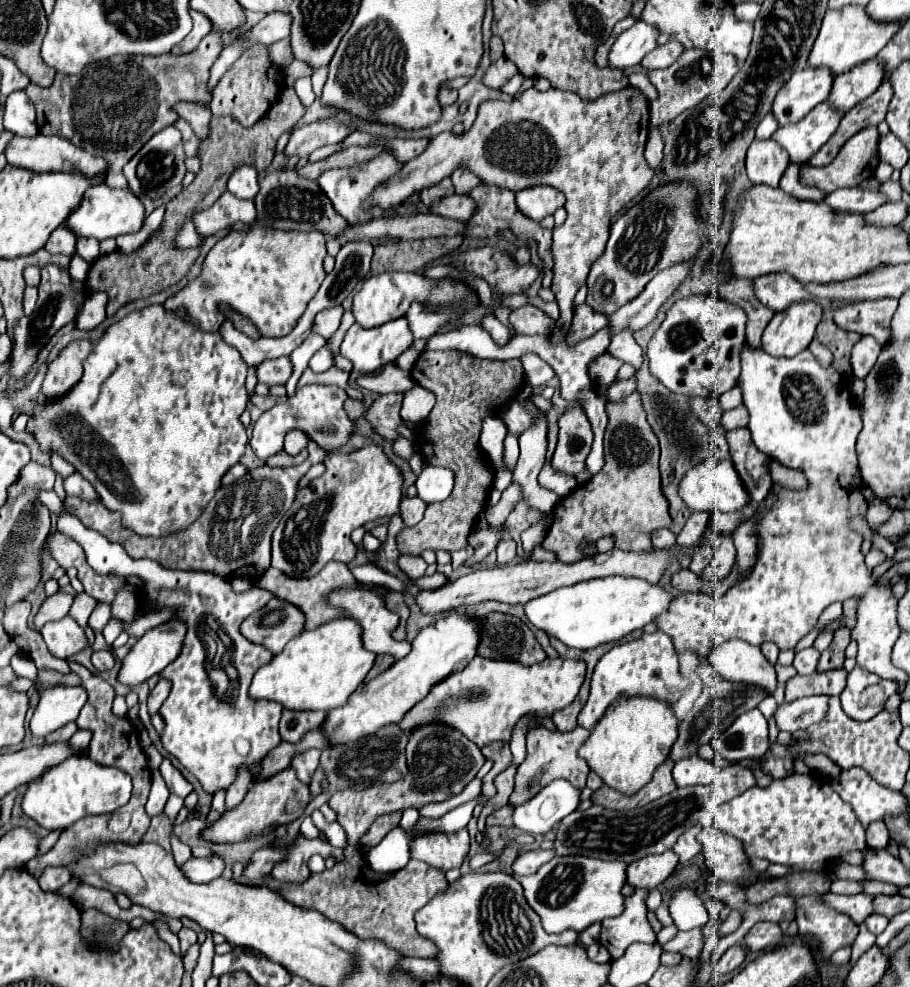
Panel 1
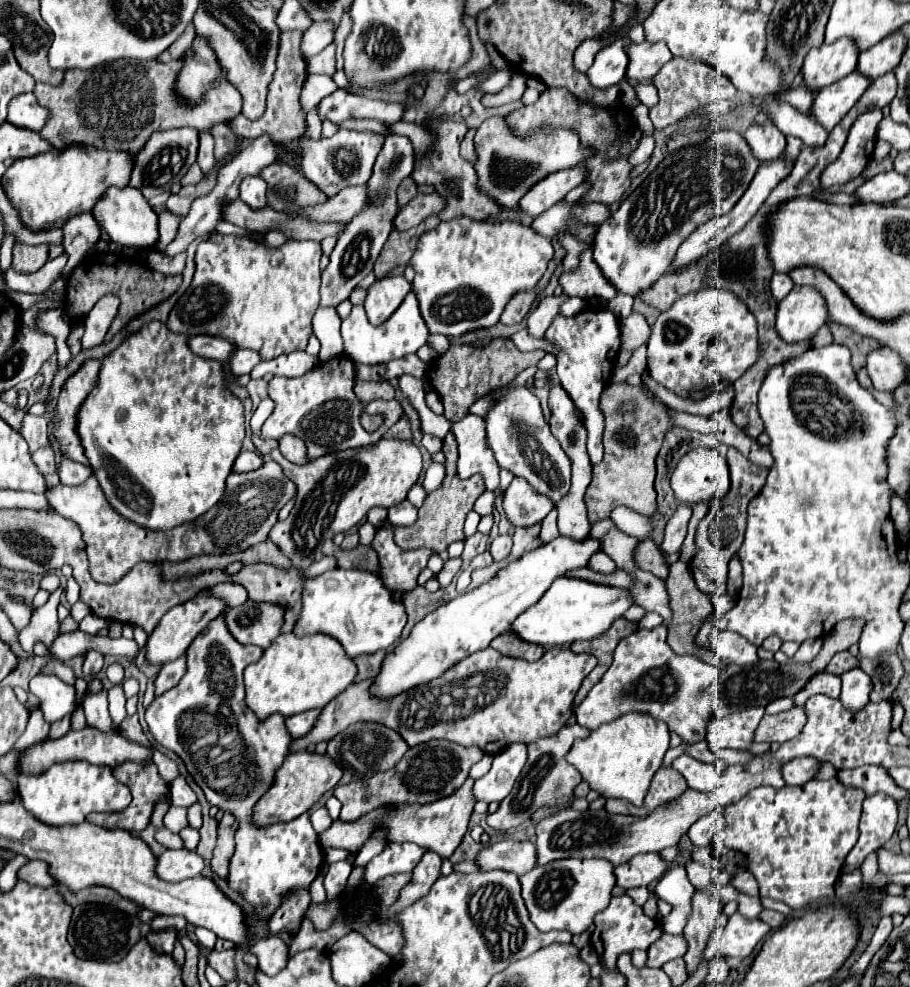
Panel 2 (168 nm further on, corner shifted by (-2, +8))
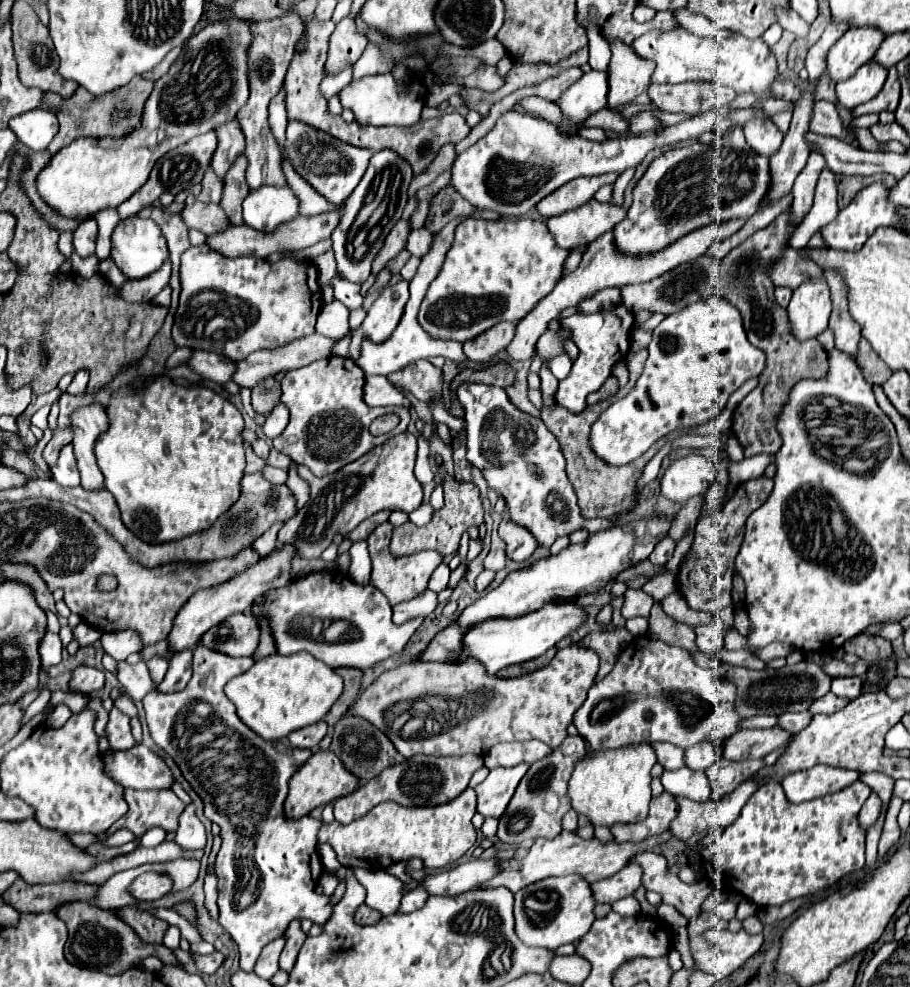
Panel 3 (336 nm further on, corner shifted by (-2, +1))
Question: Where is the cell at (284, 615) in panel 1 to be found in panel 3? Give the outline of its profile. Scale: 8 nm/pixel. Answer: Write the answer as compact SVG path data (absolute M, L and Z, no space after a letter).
M235 613L217 627L209 629L201 643L233 657L251 657L255 647L259 647L259 635L259 623L251 613Z

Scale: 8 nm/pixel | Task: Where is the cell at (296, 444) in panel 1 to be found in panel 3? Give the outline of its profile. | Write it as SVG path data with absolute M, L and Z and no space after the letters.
M297 463L289 465L289 477L287 477L287 487L293 491L293 495L297 497L297 507L301 509L307 499L309 499L309 483L297 473Z

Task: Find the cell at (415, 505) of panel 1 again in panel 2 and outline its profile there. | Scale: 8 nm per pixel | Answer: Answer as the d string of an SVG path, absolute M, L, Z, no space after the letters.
M409 500L389 508L389 522L393 526L407 526L413 524L415 520L417 520L417 508Z

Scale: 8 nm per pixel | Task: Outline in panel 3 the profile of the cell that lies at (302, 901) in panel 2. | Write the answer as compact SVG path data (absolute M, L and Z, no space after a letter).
M293 919L285 931L285 947L283 947L283 953L281 953L281 959L279 959L279 967L285 969L285 971L291 971L293 969L293 963L297 959L297 953L305 941L305 933L301 931L301 921Z

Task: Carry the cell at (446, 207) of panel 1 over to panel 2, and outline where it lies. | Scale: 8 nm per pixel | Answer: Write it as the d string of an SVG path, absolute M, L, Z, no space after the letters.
M417 194L413 200L409 200L395 218L395 230L403 232L419 222L423 222L431 214L439 214L439 208L443 208L443 198L439 194Z

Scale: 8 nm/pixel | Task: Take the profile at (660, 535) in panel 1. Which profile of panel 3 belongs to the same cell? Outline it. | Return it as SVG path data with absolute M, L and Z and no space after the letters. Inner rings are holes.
M465 383L457 389L457 397L465 409L469 463L483 471L489 487L493 487L499 495L505 497L509 517L515 523L527 527L535 535L539 545L551 547L557 537L571 535L577 529L587 529L591 533L597 533L615 525L609 519L585 521L579 515L577 496L567 479L565 457L559 449L555 435L545 427L541 419L531 417L529 413L517 409L507 397L505 389L483 383L481 385ZM549 493L557 493L565 499L567 515L563 519L549 513L549 505L547 505Z

